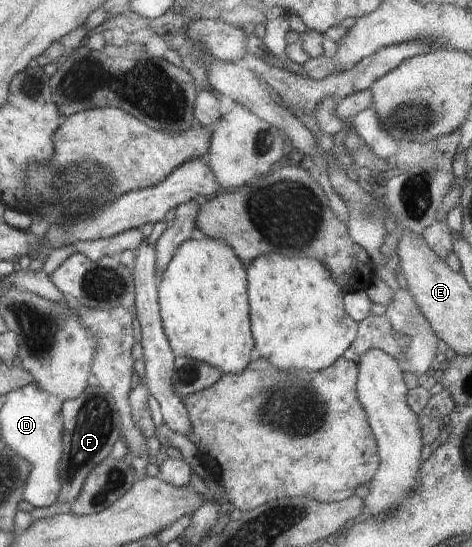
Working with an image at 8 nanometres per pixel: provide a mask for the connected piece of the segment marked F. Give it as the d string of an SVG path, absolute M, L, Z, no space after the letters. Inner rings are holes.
M99 384L89 386L74 400L64 400L63 415L63 450L60 458L60 491L55 503L73 502L78 497L86 476L103 459L110 455L112 445L123 439L121 417L115 399Z

